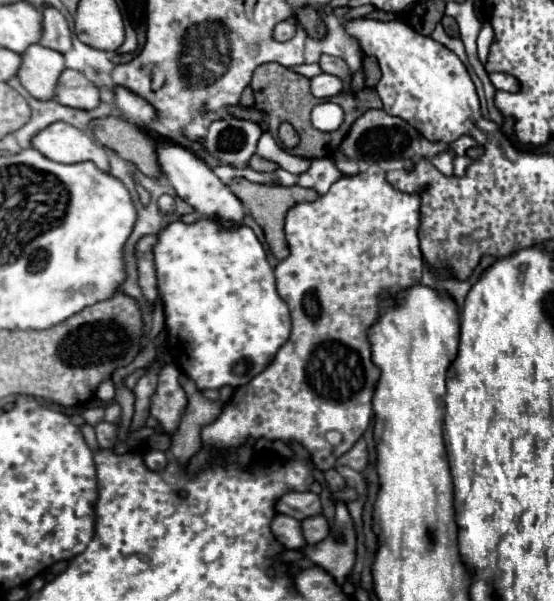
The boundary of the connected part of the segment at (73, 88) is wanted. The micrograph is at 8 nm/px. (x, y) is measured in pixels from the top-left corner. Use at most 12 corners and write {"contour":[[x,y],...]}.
{"contour":[[66,69],[56,101],[74,109],[100,105],[100,91],[84,73]]}

